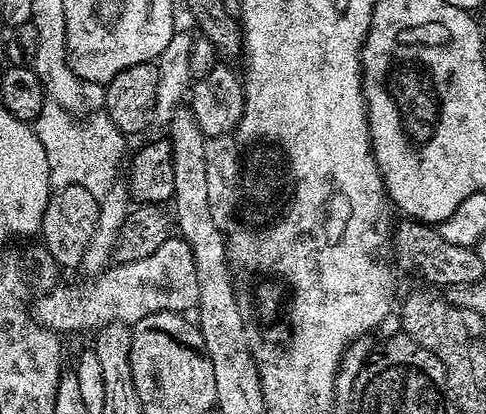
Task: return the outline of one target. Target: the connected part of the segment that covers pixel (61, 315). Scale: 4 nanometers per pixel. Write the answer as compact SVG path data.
M171 238L159 246L148 258L140 258L136 262L124 262L107 267L106 271L93 277L91 284L82 284L79 288L54 288L47 296L33 301L32 315L36 323L50 329L54 333L82 332L85 328L97 330L105 324L124 322L133 326L140 318L148 318L148 314L157 312L189 313L198 302L198 275L196 262L192 258L192 250L181 238Z

